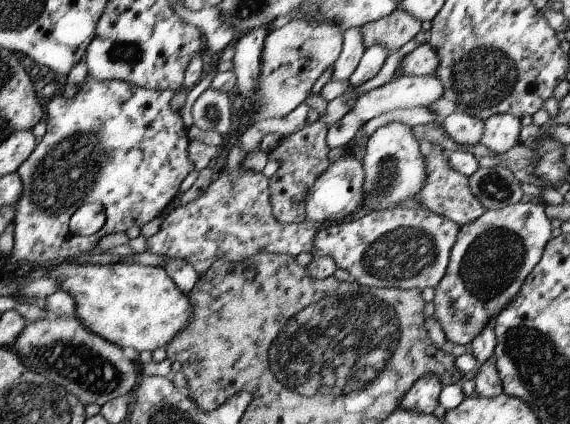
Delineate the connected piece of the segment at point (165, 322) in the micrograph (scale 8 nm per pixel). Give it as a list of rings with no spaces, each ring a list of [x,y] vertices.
[[[56,262],[48,264],[48,278],[58,282],[58,290],[64,290],[74,298],[76,320],[100,338],[118,344],[120,348],[134,348],[136,352],[162,348],[174,340],[192,322],[190,298],[172,282],[164,268],[144,264],[76,264]]]

